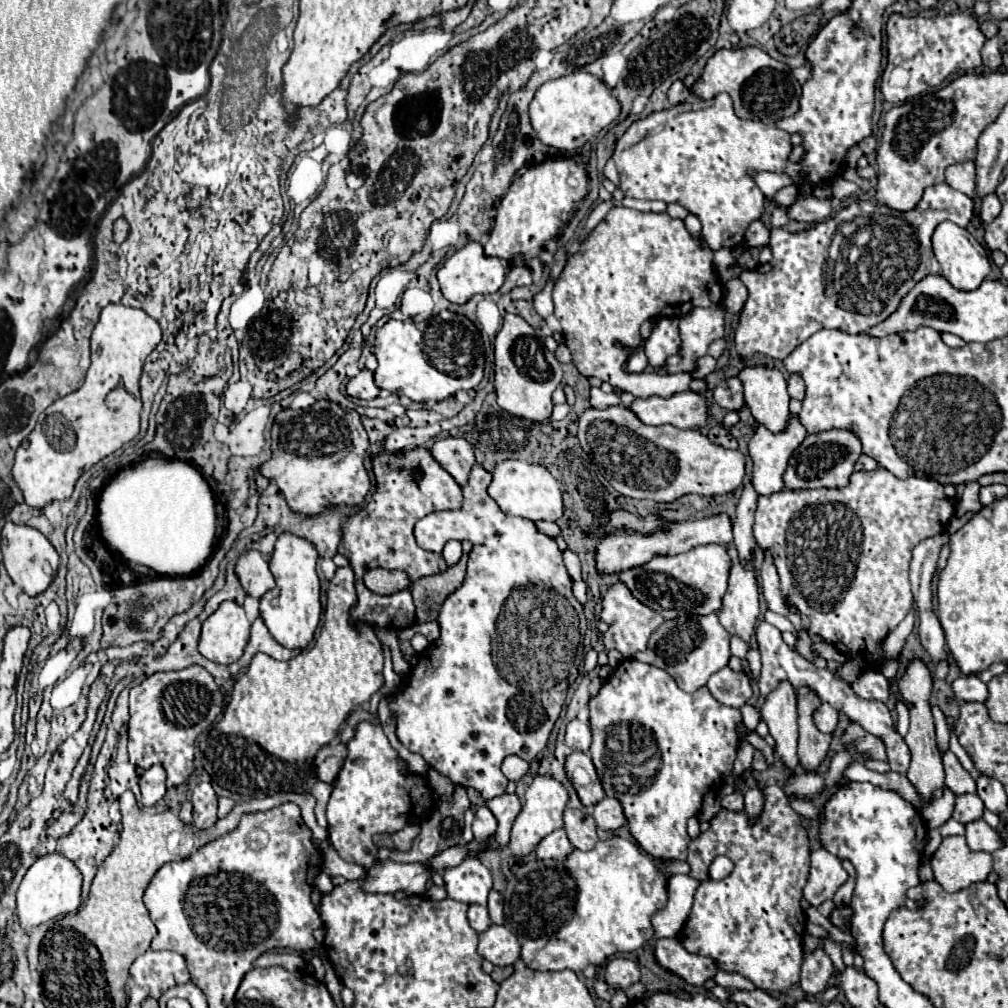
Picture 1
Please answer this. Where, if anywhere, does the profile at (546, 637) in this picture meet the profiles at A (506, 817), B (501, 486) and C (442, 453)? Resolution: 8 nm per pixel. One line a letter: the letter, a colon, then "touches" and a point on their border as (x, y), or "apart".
A: touches (495, 796)
B: touches (499, 506)
C: touches (469, 474)

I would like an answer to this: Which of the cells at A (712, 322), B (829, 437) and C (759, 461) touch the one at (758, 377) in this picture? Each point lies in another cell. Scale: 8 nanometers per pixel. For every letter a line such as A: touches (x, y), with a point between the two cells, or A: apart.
A: apart
B: apart
C: touches (774, 431)

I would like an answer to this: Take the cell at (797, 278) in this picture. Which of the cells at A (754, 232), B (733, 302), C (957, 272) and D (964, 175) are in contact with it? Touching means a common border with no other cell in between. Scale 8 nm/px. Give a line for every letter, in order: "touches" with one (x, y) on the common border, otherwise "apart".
A: touches (769, 236)
B: touches (747, 295)
C: touches (932, 235)
D: touches (958, 190)

